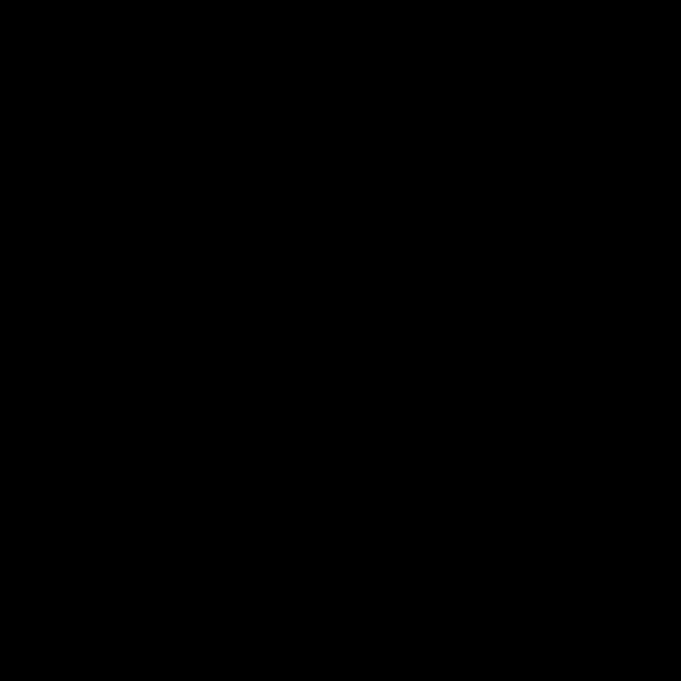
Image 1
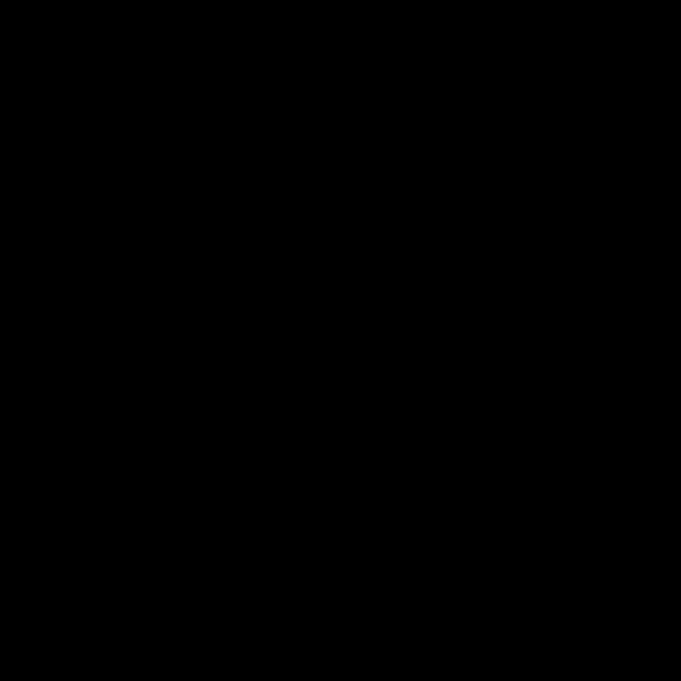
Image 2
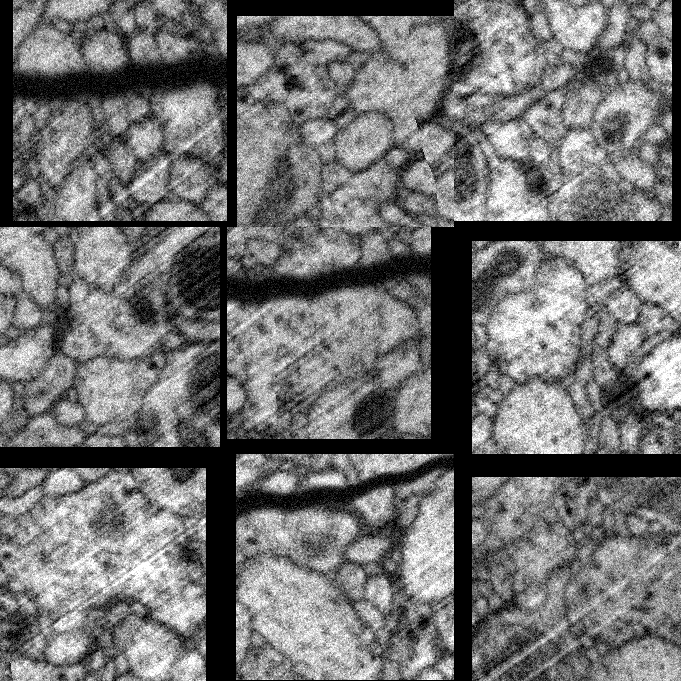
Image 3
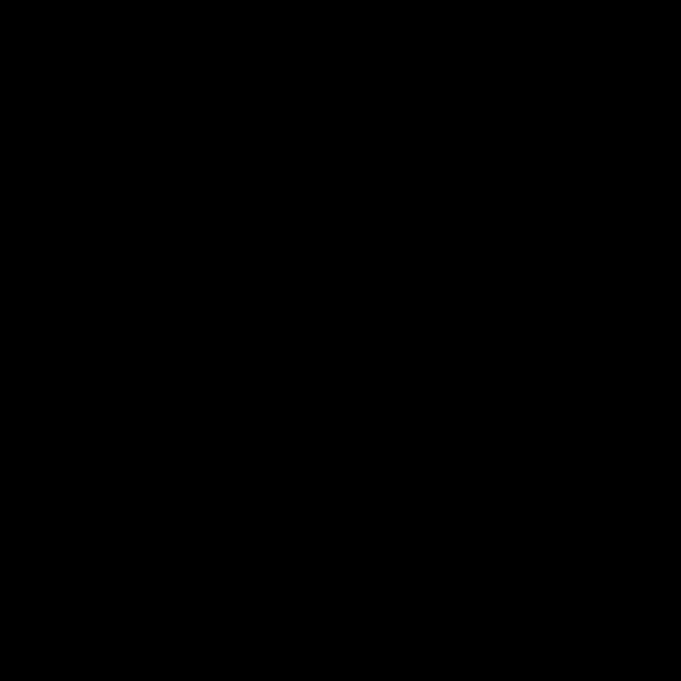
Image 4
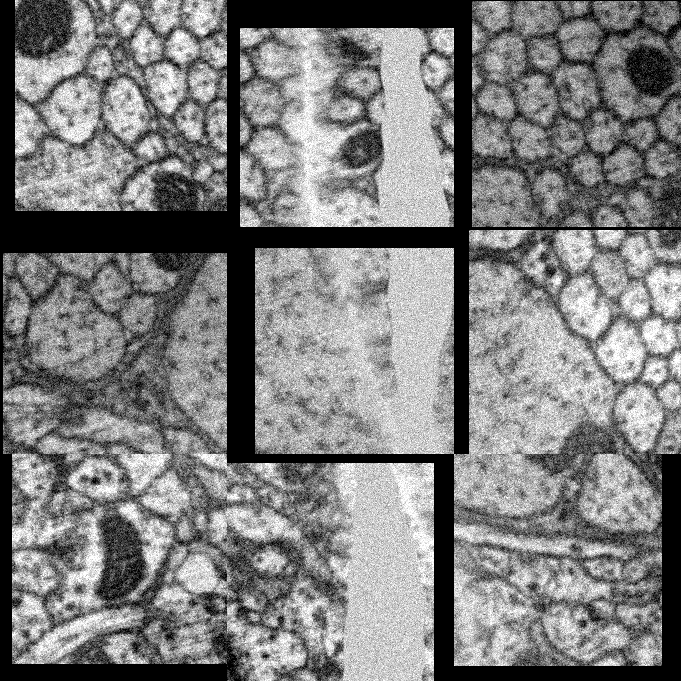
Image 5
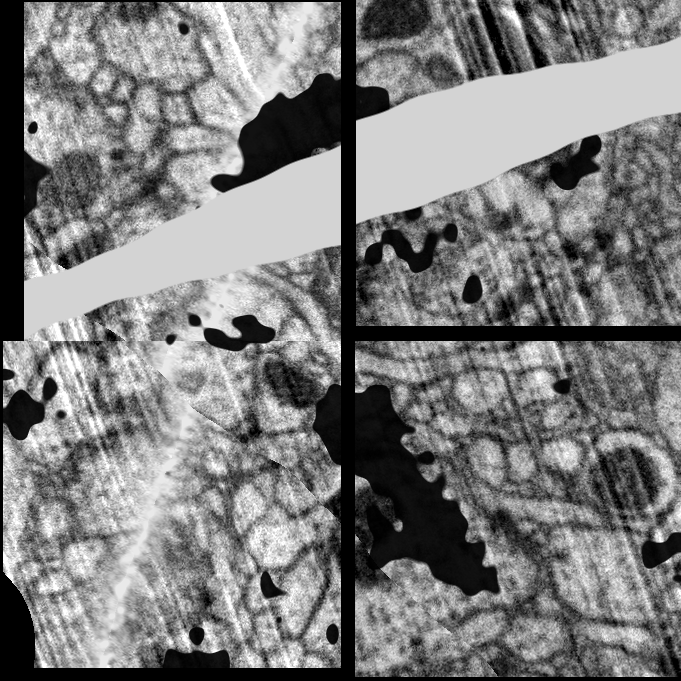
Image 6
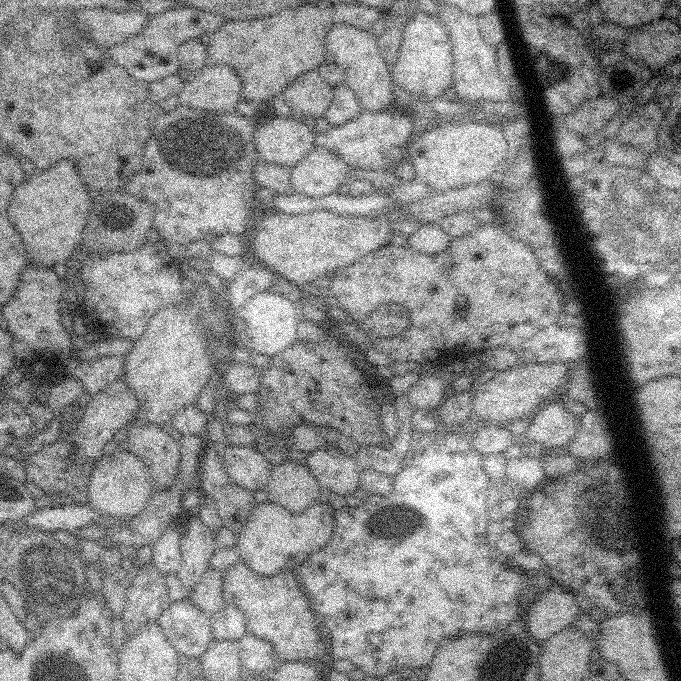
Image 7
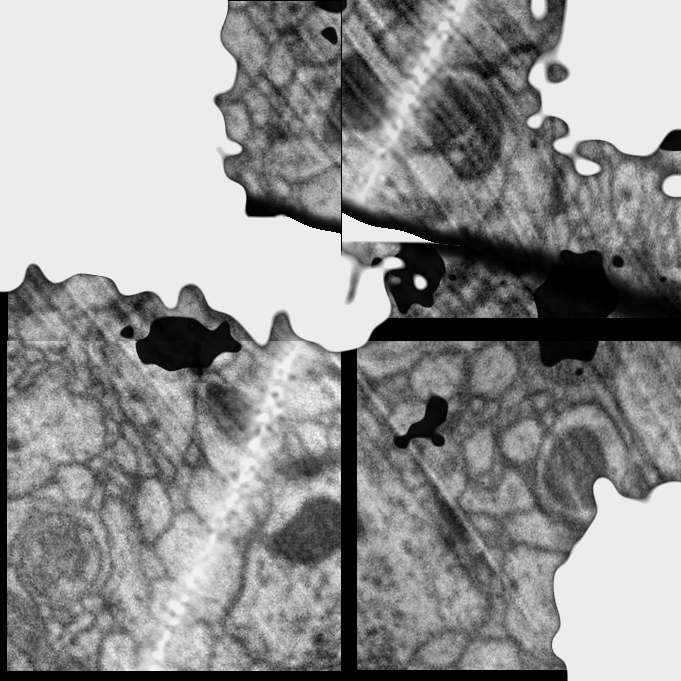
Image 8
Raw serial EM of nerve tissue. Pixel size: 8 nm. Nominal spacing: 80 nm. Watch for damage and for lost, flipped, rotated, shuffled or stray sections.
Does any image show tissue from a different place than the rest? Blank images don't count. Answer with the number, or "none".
5

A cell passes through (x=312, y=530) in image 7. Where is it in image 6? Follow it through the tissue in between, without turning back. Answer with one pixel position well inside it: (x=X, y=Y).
(x=278, y=543)

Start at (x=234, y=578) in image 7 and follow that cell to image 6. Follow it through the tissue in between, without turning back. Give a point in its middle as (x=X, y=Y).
(x=302, y=588)

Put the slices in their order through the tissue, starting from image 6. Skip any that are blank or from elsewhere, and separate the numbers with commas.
6, 8, 3, 7

